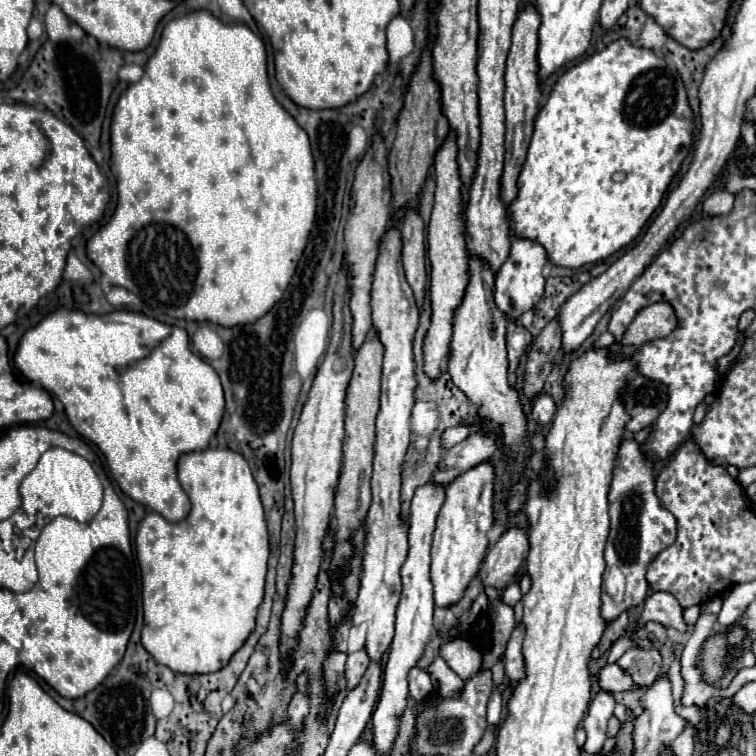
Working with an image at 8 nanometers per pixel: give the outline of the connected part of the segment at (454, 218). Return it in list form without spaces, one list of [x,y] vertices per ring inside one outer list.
[[[449,132],[447,142],[435,154],[435,208],[431,214],[431,222],[427,228],[427,242],[429,242],[429,260],[431,260],[431,308],[433,320],[431,328],[425,338],[425,372],[435,378],[439,376],[441,362],[447,360],[449,342],[451,342],[451,322],[453,312],[461,304],[469,274],[467,274],[467,246],[463,236],[463,216],[461,216],[461,180],[457,172],[457,146],[455,136]]]

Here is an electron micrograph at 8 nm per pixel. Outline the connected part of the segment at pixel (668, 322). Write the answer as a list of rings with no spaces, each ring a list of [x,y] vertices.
[[[669,302],[649,304],[637,312],[637,316],[625,330],[619,344],[639,348],[641,344],[647,344],[651,340],[669,336],[669,332],[673,332],[675,326],[677,326],[677,318]]]

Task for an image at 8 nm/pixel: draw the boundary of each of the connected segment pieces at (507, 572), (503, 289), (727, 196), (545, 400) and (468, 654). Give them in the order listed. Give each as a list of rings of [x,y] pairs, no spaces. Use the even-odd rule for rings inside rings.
[[[515,526],[505,530],[505,534],[497,540],[497,544],[489,548],[479,568],[483,584],[503,590],[517,574],[527,552],[529,552],[529,536],[525,528]]]
[[[513,238],[509,260],[505,260],[505,264],[495,274],[495,304],[511,320],[521,316],[525,310],[533,308],[539,302],[539,298],[543,296],[545,278],[543,278],[541,270],[543,270],[545,260],[547,260],[547,252],[541,244],[527,240],[527,238]]]
[[[711,192],[703,202],[703,212],[719,212],[725,216],[733,210],[733,200],[735,196],[731,192]]]
[[[539,394],[537,398],[535,398],[535,402],[533,402],[533,410],[531,410],[531,418],[537,422],[537,424],[541,424],[541,426],[547,426],[551,420],[553,420],[553,416],[555,416],[555,402],[553,402],[553,398],[549,396],[549,394]]]
[[[455,640],[443,642],[439,648],[439,656],[447,662],[447,666],[467,680],[473,674],[473,666],[479,666],[479,646],[455,646]]]

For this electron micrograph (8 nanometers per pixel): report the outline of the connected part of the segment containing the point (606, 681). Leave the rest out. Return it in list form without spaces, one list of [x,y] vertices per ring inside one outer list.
[[[607,664],[607,666],[601,668],[601,672],[599,672],[599,686],[603,690],[611,690],[611,692],[635,690],[633,678],[625,670],[621,670],[617,664]]]

